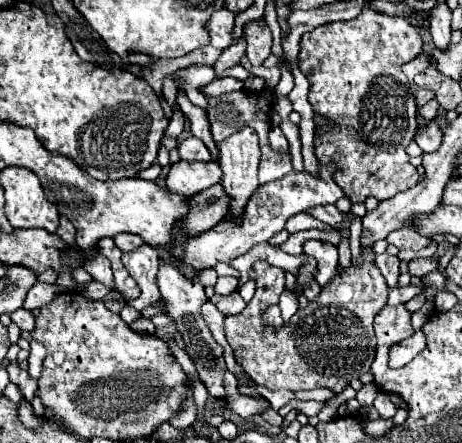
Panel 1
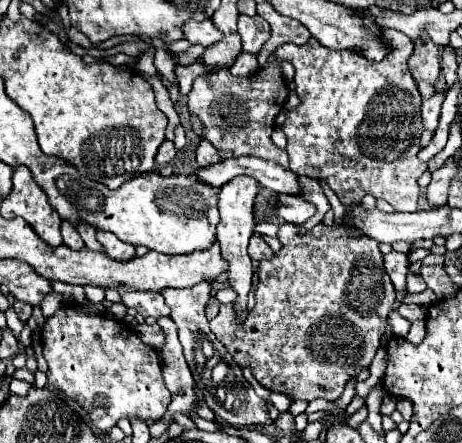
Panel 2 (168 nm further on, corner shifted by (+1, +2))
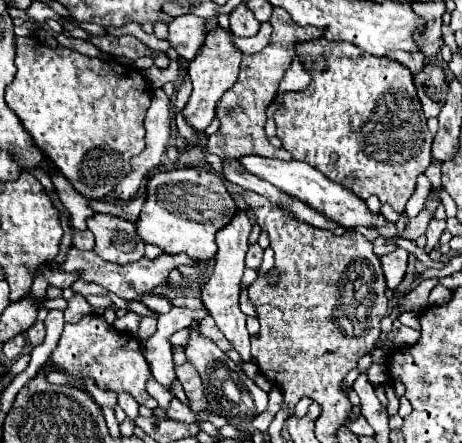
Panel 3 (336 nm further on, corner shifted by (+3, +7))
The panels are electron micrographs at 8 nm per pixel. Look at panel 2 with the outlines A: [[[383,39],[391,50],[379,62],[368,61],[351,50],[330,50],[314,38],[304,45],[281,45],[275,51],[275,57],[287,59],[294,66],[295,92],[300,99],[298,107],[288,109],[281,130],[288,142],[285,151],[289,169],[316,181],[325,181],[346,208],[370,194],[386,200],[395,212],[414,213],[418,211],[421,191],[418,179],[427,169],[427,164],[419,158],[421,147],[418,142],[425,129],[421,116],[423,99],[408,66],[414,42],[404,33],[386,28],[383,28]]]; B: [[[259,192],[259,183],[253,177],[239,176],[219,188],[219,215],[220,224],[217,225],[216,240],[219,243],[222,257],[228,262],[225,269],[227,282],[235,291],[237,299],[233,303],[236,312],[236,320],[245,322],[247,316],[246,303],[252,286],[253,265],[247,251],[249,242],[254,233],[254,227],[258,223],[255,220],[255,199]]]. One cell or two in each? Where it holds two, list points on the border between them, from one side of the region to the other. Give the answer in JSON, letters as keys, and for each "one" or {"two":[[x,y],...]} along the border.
{"A":"one","B":"one"}

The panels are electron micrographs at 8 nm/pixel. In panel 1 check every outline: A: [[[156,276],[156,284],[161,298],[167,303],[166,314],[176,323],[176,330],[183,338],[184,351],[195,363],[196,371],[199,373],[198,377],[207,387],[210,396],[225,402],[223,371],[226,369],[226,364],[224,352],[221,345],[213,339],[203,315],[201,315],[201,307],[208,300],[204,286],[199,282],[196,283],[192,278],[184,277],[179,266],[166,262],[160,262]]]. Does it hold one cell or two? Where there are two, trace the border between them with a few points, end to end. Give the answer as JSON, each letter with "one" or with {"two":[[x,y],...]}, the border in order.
{"A":"one"}

